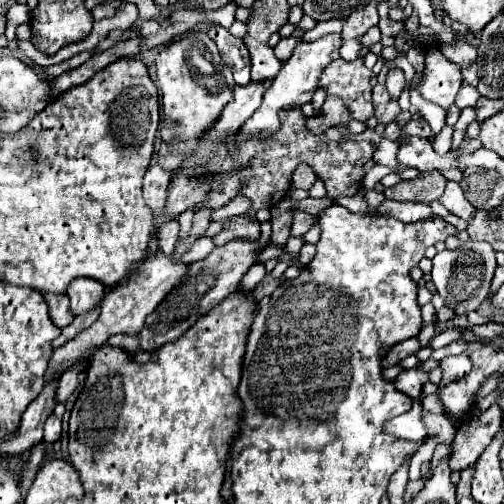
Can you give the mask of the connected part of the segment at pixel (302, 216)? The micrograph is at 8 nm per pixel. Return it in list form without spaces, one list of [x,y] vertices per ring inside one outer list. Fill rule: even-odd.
[[[295,211],[293,213],[293,221],[291,221],[291,235],[293,237],[301,237],[311,229],[311,221],[313,217],[305,211]]]

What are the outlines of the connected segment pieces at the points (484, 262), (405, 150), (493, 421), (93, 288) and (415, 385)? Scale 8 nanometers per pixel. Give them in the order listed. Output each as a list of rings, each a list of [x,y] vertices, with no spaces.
[[[469,239],[467,243],[461,243],[459,249],[441,251],[433,257],[431,279],[449,309],[453,309],[457,315],[469,315],[489,297],[495,265],[497,263],[495,263],[493,247],[489,243],[479,243]]]
[[[409,137],[399,143],[397,161],[405,167],[415,167],[419,173],[427,173],[433,169],[449,169],[455,167],[457,151],[449,151],[447,155],[437,155],[427,139]]]
[[[491,405],[487,411],[471,417],[457,429],[457,435],[451,443],[451,471],[463,471],[463,467],[469,467],[479,459],[483,449],[499,431],[501,419],[501,407]]]
[[[75,279],[67,287],[67,295],[71,299],[73,315],[83,315],[99,305],[105,295],[105,287],[95,279]]]
[[[409,369],[409,371],[403,371],[395,381],[395,389],[403,391],[405,395],[409,397],[417,397],[421,393],[421,387],[423,383],[427,383],[427,373],[425,371],[419,371],[419,369]]]

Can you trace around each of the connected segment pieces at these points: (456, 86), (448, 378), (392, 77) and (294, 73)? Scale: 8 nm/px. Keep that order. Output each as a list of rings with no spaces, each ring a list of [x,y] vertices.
[[[439,47],[427,49],[425,71],[421,81],[421,95],[435,105],[449,109],[455,101],[457,91],[461,89],[461,71],[459,65],[447,61]]]
[[[465,353],[455,357],[445,357],[439,361],[439,367],[443,371],[443,381],[451,383],[455,377],[465,377],[471,371],[471,361]]]
[[[389,69],[385,87],[387,87],[387,91],[389,91],[395,99],[399,99],[399,93],[401,93],[403,87],[405,87],[405,75],[403,75],[403,71],[401,71],[401,69]]]
[[[339,33],[325,35],[325,37],[321,37],[313,43],[299,43],[295,53],[291,55],[291,59],[283,63],[283,67],[277,73],[277,77],[273,79],[271,87],[265,91],[261,107],[255,111],[255,115],[251,115],[251,119],[247,119],[247,123],[243,123],[243,127],[239,129],[237,135],[239,137],[253,137],[253,133],[273,135],[275,131],[279,131],[279,127],[281,127],[279,111],[281,109],[297,109],[297,107],[311,101],[313,93],[317,91],[317,83],[319,83],[319,75],[321,75],[323,67],[339,57],[341,43],[343,43],[343,39],[341,39]]]

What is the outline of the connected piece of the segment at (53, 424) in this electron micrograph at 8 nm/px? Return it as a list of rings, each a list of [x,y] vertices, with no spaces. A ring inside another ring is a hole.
[[[51,415],[45,423],[45,441],[55,443],[61,437],[61,419],[57,415]]]

